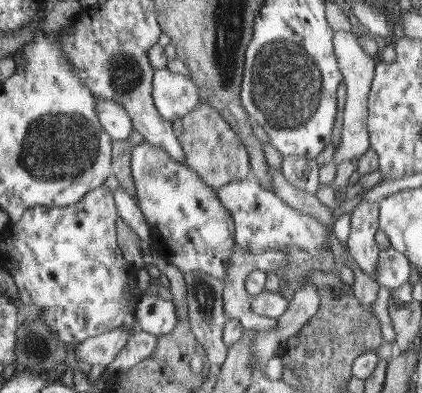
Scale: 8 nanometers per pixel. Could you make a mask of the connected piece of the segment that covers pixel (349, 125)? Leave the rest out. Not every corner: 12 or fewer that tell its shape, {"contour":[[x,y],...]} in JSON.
{"contour":[[333,31],[346,103],[333,163],[370,147],[367,95],[377,60],[350,31]]}

